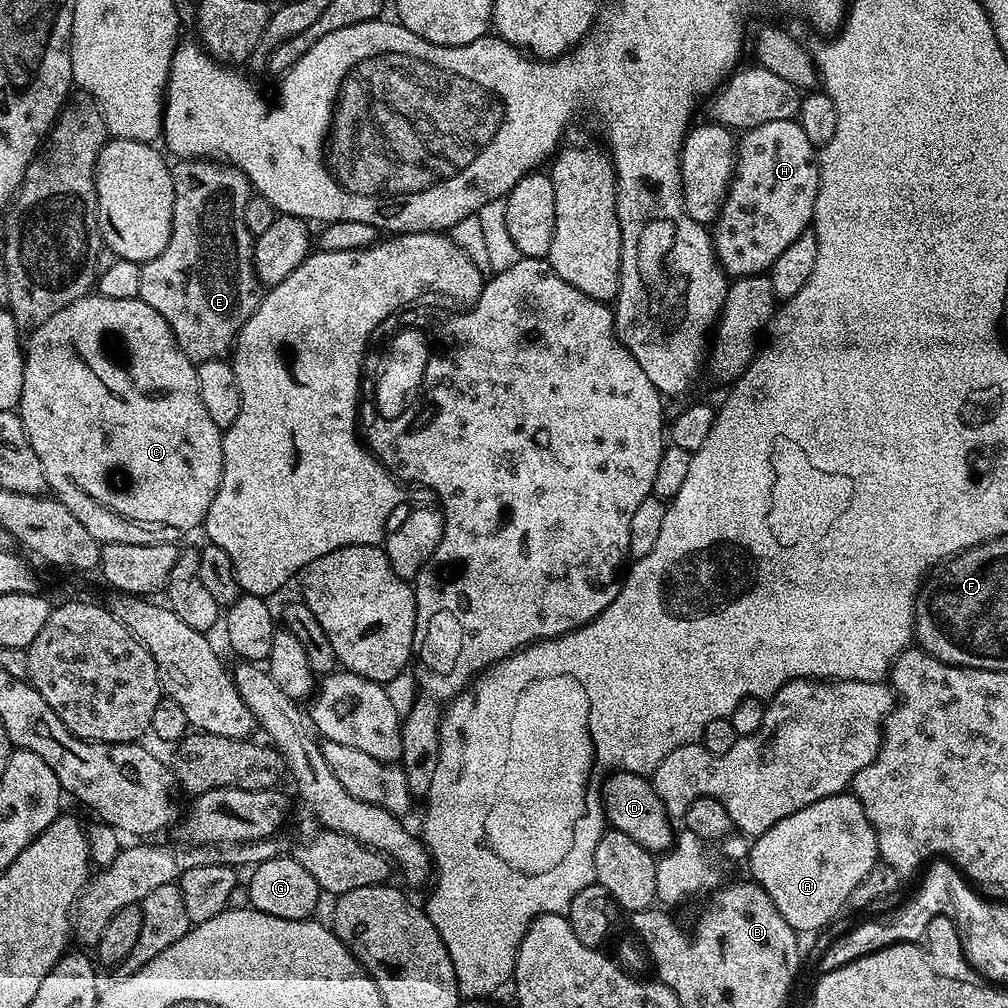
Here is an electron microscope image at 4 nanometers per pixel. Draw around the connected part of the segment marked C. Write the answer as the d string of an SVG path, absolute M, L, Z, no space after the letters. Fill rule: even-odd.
M89 294L56 314L50 314L46 322L35 325L31 331L32 337L26 340L18 415L30 438L30 446L34 446L34 454L38 454L38 462L42 462L42 474L46 474L51 495L64 503L70 514L74 514L74 518L78 518L78 522L90 530L95 540L106 544L176 544L187 532L195 528L197 531L203 525L210 502L214 502L214 494L222 482L224 437L221 428L214 426L206 405L202 403L196 364L178 346L166 318L162 318L154 306L139 298L131 300Z

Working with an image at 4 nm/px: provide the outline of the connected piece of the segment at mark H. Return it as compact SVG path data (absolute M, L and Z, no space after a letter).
M798 119L762 122L762 126L747 129L739 137L732 165L732 180L728 183L724 204L710 228L716 261L729 277L767 273L774 258L778 258L778 254L782 254L782 250L786 250L786 246L790 246L794 238L809 231L814 202L818 198L819 181L818 149L810 144Z

